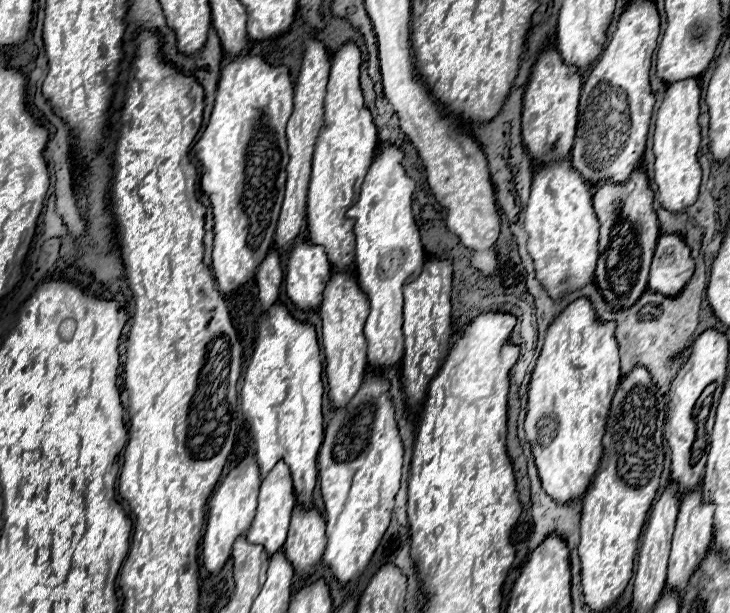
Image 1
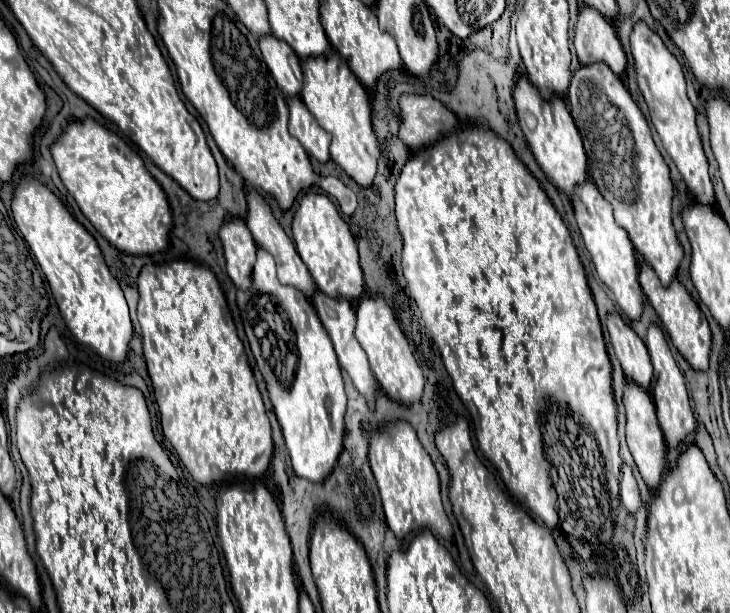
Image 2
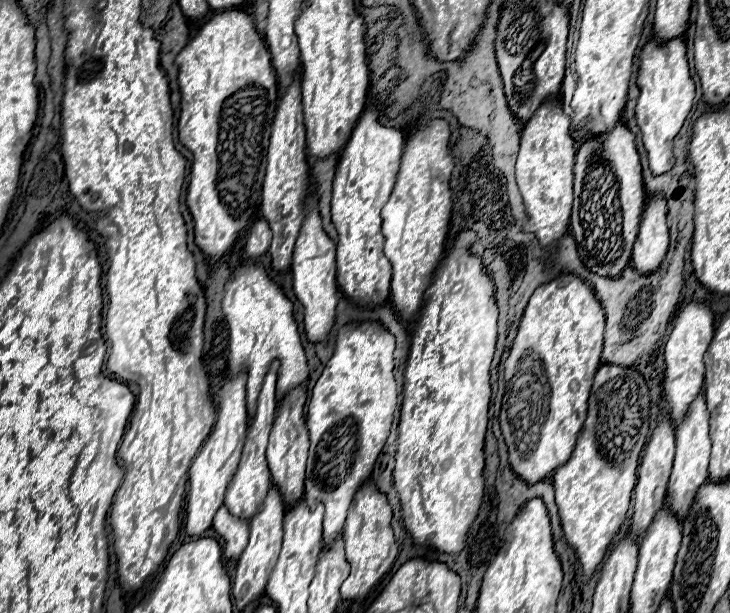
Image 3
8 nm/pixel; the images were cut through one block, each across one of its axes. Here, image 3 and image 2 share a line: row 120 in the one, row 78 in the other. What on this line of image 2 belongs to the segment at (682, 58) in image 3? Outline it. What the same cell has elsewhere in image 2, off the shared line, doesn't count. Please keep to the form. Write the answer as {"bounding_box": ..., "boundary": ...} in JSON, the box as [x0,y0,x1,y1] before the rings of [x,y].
{"bounding_box":[630,26,714,206],"boundary":[[[636,26],[630,34],[630,50],[636,62],[636,76],[640,92],[648,104],[650,120],[662,140],[662,146],[672,156],[676,168],[680,170],[688,190],[694,194],[698,204],[714,206],[714,188],[708,176],[708,160],[702,150],[700,134],[696,128],[696,112],[692,102],[686,96],[686,80],[682,74],[680,62],[670,54],[660,36],[648,26]]]}

